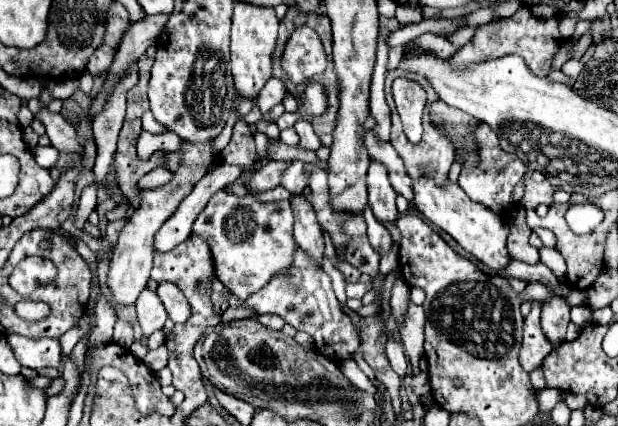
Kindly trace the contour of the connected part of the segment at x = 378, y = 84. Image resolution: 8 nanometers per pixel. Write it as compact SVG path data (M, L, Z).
M382 27L378 37L378 51L376 51L376 65L370 85L370 113L378 121L378 127L374 127L374 133L378 133L380 139L390 139L390 109L384 99L384 77L386 77L386 65L388 65L388 37L392 35L390 29Z

